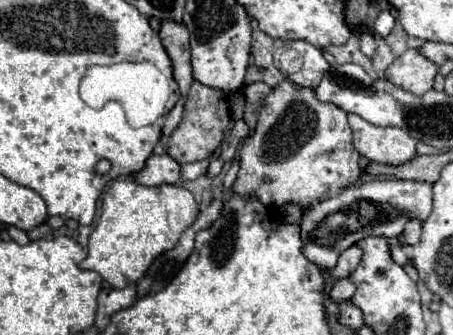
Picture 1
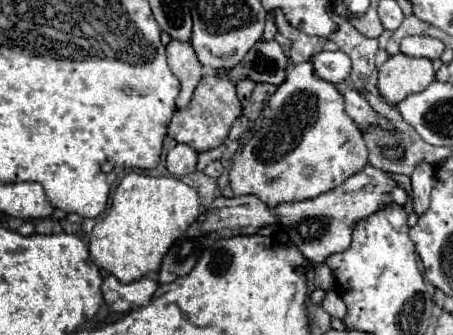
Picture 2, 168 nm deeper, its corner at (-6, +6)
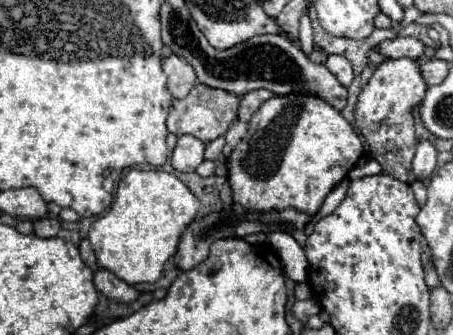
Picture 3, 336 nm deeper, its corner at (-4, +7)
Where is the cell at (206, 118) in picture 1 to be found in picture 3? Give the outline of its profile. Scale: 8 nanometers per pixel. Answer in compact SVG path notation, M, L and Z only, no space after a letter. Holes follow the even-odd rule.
M196 84L186 98L172 102L166 124L168 124L168 130L176 136L190 134L202 142L212 142L220 138L228 130L230 122L238 116L238 104L240 104L240 98L232 92L212 88L206 84Z

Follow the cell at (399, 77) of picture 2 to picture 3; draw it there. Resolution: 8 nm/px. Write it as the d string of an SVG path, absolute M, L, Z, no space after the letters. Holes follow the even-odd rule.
M398 58L398 60L384 60L376 66L372 78L364 86L358 96L356 104L356 126L360 128L362 136L370 144L370 156L380 162L382 172L394 176L402 182L414 182L412 174L412 156L416 152L416 136L414 136L414 116L412 110L424 98L428 86L422 78L422 70L418 60L412 58Z

